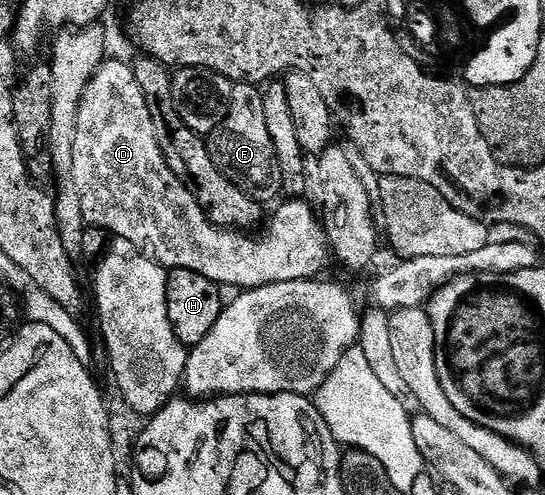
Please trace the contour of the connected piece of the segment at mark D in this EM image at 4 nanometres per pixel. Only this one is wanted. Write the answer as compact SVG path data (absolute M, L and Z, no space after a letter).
M105 60L100 66L100 70L92 76L90 83L86 87L86 91L80 100L78 107L78 121L76 130L74 131L74 163L72 164L71 181L76 185L76 194L80 196L82 203L82 215L85 222L89 226L105 229L113 238L121 237L130 243L134 243L140 248L141 253L152 258L152 260L163 265L165 269L171 271L174 269L185 269L186 271L194 271L206 275L206 279L210 279L215 285L227 287L233 285L236 291L247 291L249 289L257 289L263 285L273 285L274 283L286 283L287 281L311 281L319 278L320 273L324 269L324 264L330 261L330 250L328 248L328 240L324 234L324 226L321 218L318 216L317 210L307 205L304 199L288 199L283 203L275 206L276 214L268 221L268 226L261 231L260 237L252 238L247 232L237 231L231 227L221 227L215 225L213 221L209 221L208 216L202 211L202 207L194 199L194 195L186 186L178 179L178 175L174 175L174 171L170 171L170 167L166 163L166 159L162 155L162 147L158 147L158 139L154 135L154 122L150 120L150 110L146 108L146 95L142 95L142 87L138 87L138 79L134 79L134 71L131 64L123 65L120 61Z

